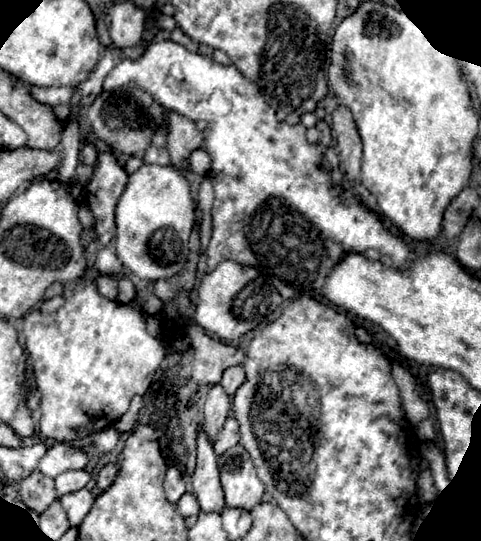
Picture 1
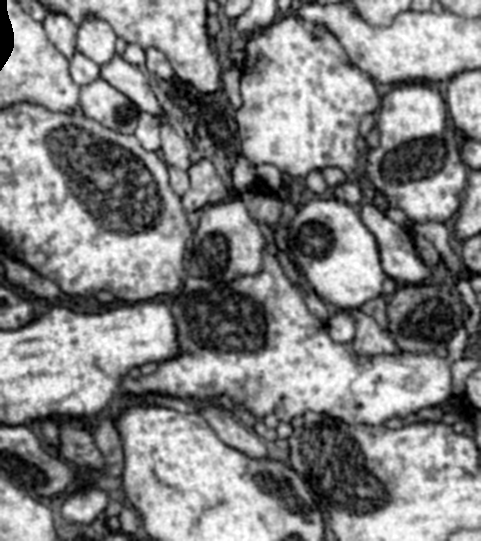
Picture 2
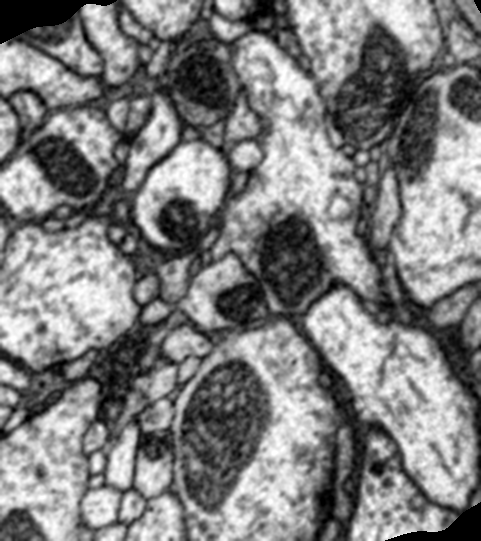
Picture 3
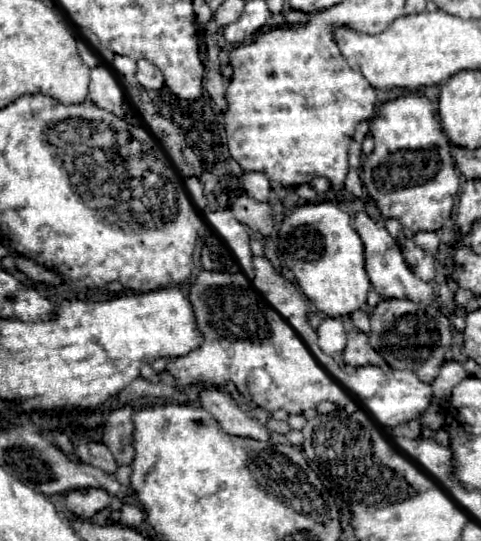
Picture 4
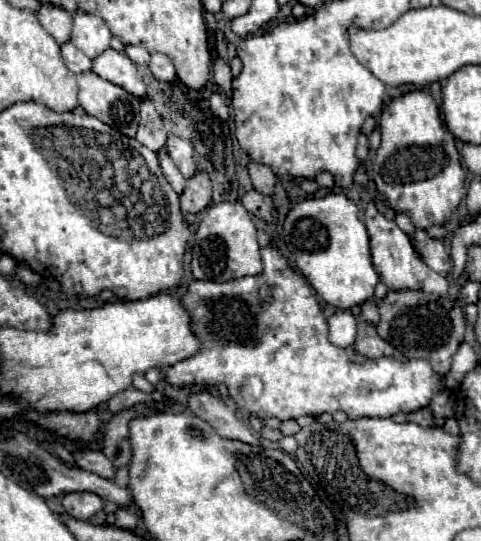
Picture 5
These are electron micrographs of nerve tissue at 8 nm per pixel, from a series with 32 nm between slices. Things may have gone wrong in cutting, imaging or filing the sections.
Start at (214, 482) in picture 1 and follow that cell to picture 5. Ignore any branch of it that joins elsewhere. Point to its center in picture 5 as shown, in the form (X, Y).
(115, 67)

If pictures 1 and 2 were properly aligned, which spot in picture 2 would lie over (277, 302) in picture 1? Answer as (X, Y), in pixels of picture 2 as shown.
(192, 269)

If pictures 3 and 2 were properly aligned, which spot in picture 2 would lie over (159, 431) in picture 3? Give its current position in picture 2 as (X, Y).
(135, 125)

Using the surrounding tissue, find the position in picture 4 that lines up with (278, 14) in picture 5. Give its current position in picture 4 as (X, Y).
(270, 21)

